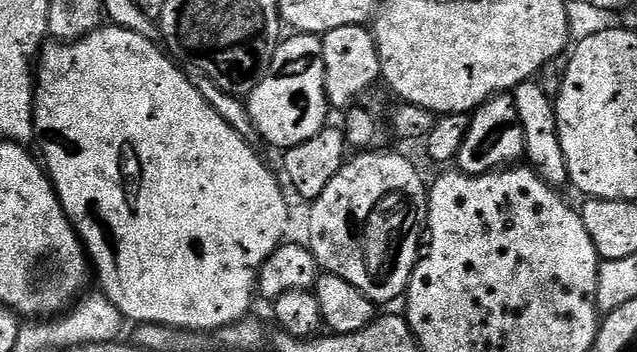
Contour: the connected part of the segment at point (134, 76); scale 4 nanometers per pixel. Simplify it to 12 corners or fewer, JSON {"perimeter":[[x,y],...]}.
{"perimeter":[[151,36],[39,54],[36,131],[125,319],[249,316],[281,178]]}

